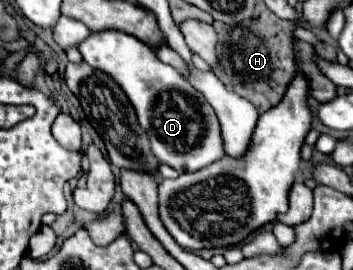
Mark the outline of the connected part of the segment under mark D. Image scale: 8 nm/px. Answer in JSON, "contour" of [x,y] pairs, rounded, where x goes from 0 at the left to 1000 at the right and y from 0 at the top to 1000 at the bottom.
{"contour":[[[348,115],[258,122],[218,167],[235,219],[303,278],[326,285],[388,411],[394,463],[416,485],[428,552],[456,604],[484,611],[507,641],[564,633],[637,574],[626,478],[598,389],[518,293],[518,278],[473,233],[456,233],[422,167]]]}

